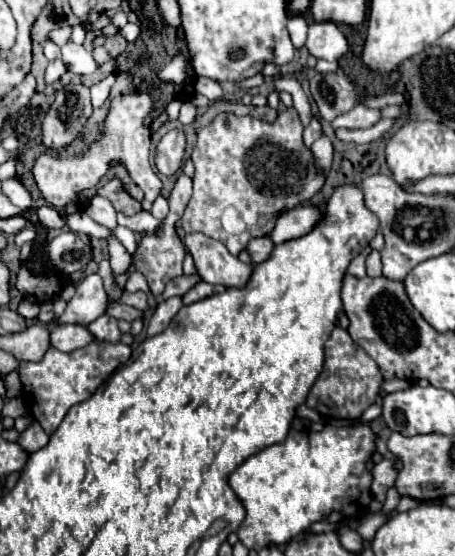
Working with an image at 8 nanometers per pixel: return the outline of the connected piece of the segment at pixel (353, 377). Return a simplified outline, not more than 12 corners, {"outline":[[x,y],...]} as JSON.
{"outline":[[334,327],[306,405],[356,419],[382,373],[348,331]]}

